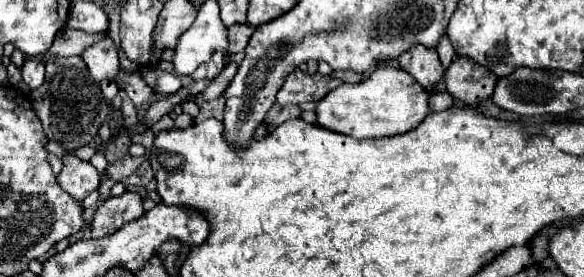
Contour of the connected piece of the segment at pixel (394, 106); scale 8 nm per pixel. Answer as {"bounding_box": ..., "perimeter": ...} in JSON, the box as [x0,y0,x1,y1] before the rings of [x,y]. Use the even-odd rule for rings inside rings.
{"bounding_box":[317,67,433,139],"perimeter":[[[379,67],[361,83],[343,83],[321,99],[317,105],[317,125],[355,139],[399,135],[415,129],[431,113],[431,95],[433,91],[417,85],[403,69]]]}

